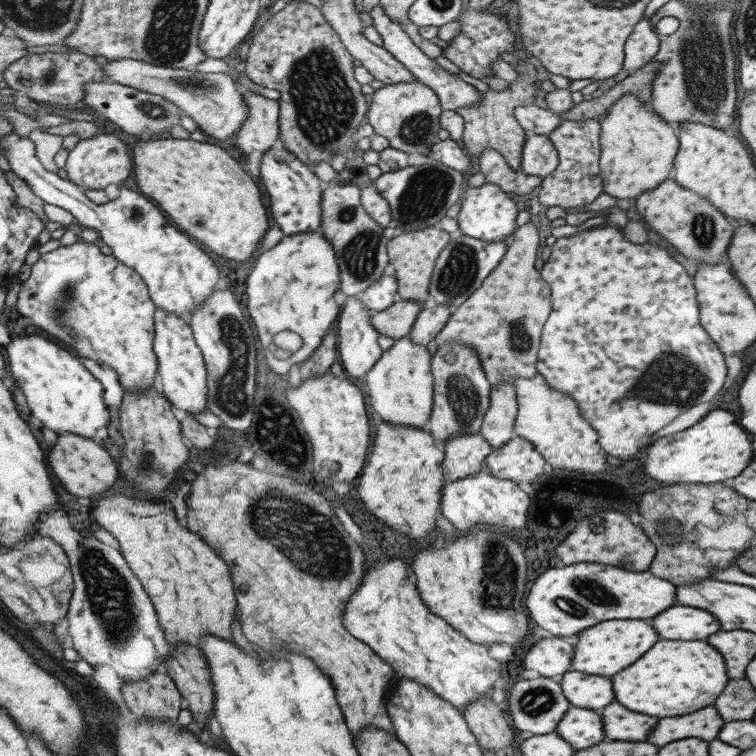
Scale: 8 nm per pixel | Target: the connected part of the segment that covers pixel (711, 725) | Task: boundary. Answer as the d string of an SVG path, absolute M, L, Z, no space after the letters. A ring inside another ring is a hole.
M705 706L701 710L695 710L693 714L659 718L645 742L653 744L653 746L665 746L673 740L691 738L691 736L703 738L703 740L713 740L719 732L719 726L721 726L721 718L717 716L715 708Z

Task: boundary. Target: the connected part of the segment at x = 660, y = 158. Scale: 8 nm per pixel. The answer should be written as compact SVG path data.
M625 93L613 101L599 121L598 165L603 192L617 199L637 198L637 195L657 187L671 177L673 157L678 149L675 127L661 119L650 105L645 105L633 93Z

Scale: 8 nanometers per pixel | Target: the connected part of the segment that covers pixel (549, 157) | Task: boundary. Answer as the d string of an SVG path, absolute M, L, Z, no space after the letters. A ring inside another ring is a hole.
M532 135L525 138L521 149L520 169L530 176L544 177L558 165L555 147L545 135Z

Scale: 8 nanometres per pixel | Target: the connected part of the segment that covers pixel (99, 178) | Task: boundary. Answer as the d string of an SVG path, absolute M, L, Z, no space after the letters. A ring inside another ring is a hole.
M98 133L87 139L79 139L67 153L64 170L67 180L84 189L99 190L109 184L121 185L131 172L129 150L122 140L105 133Z

